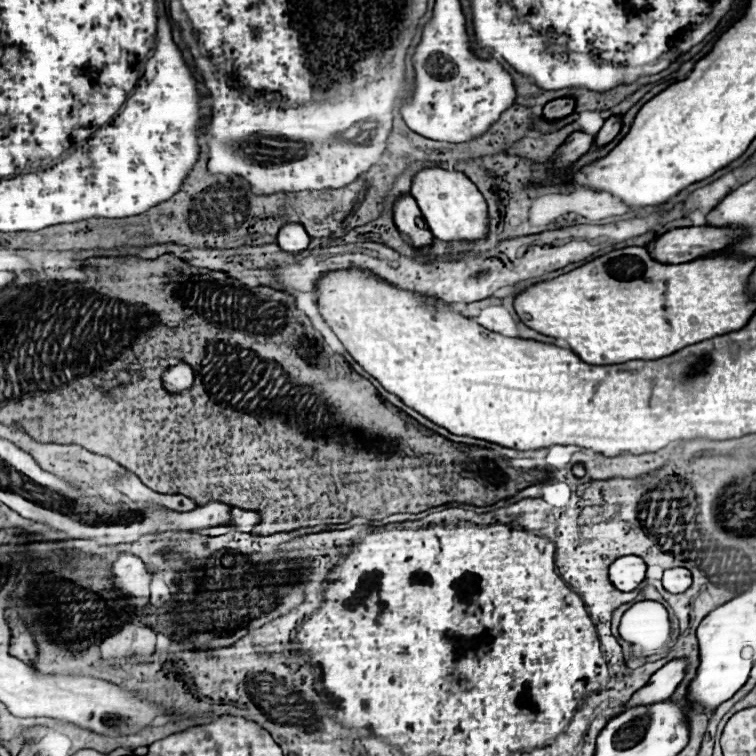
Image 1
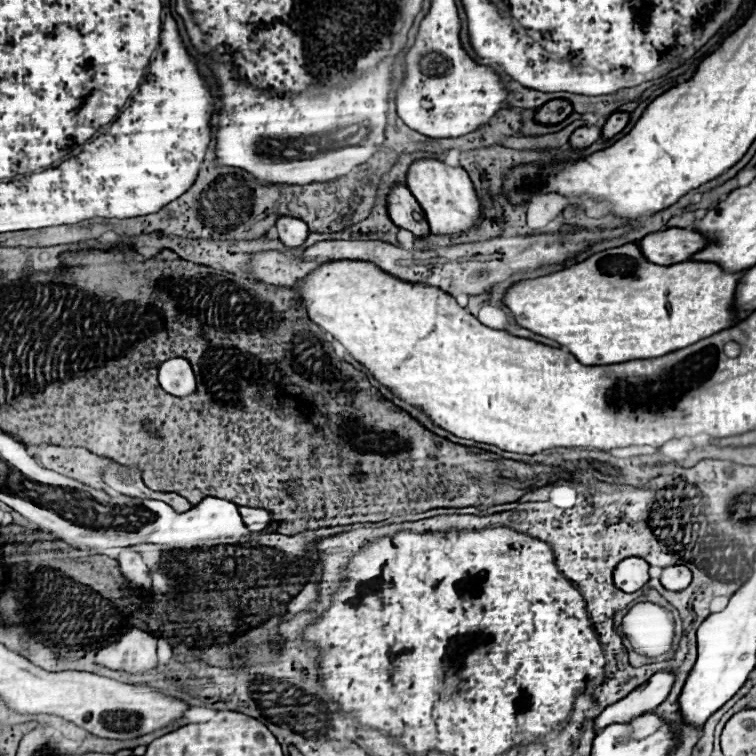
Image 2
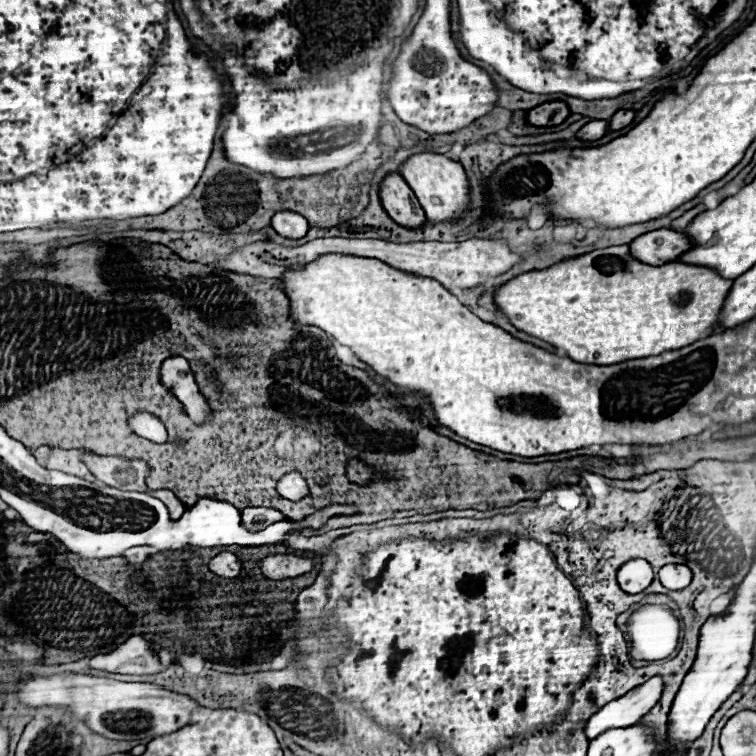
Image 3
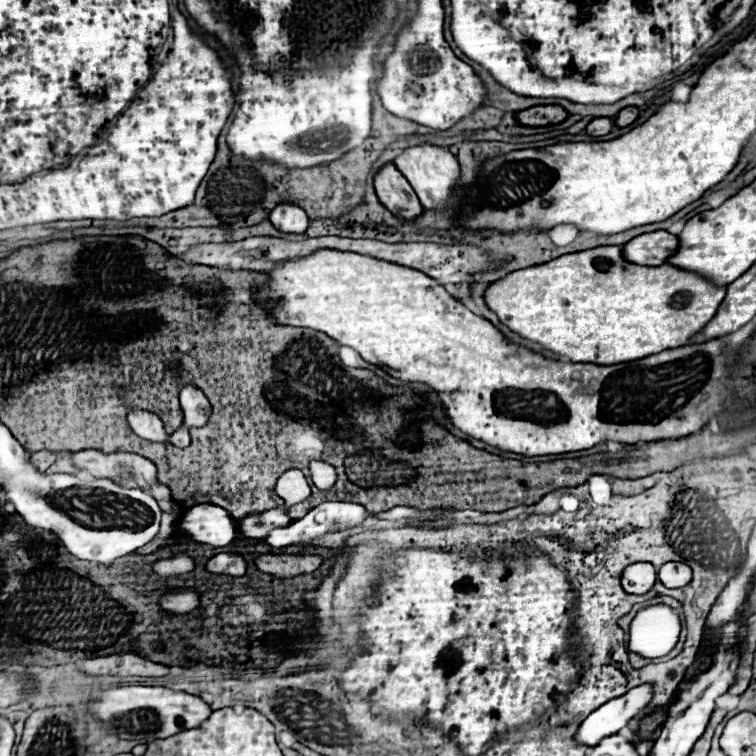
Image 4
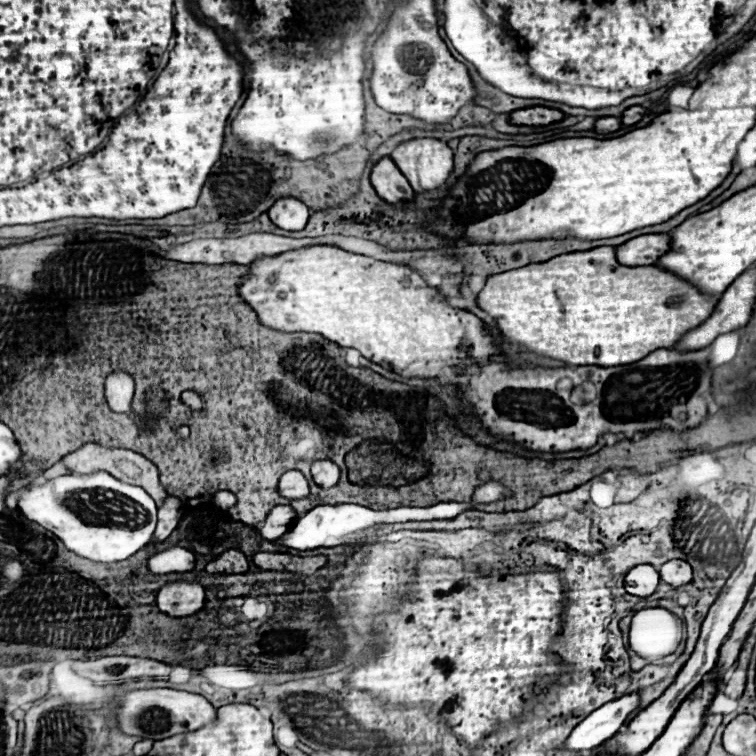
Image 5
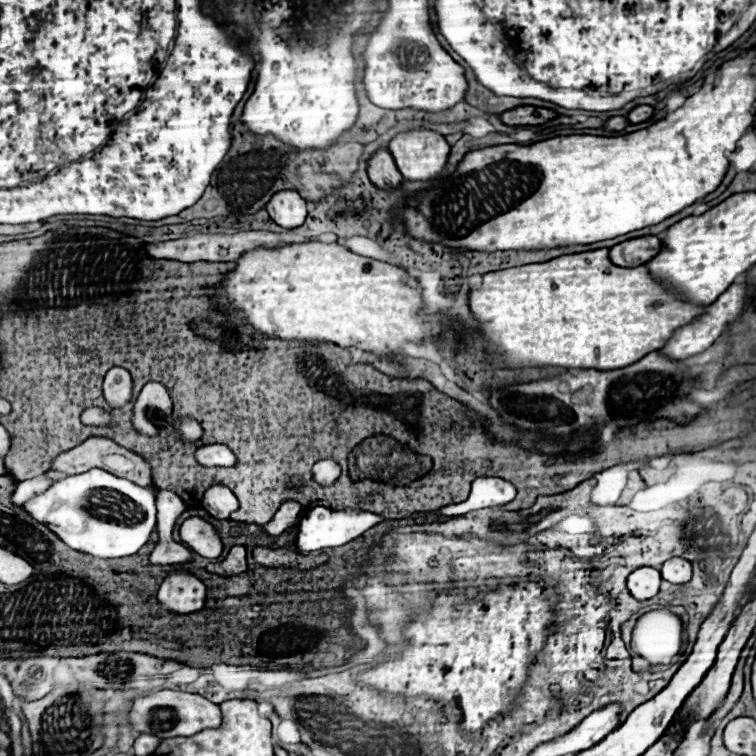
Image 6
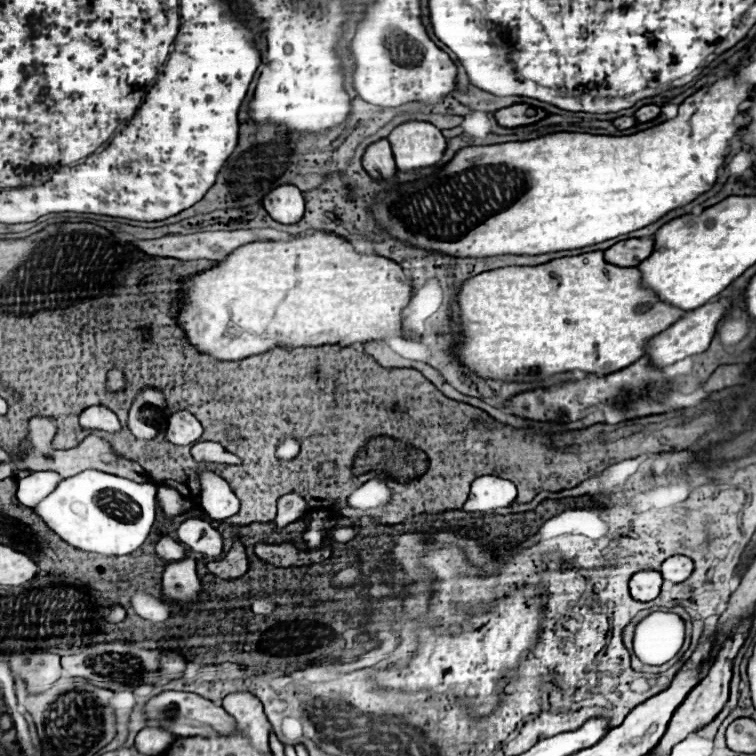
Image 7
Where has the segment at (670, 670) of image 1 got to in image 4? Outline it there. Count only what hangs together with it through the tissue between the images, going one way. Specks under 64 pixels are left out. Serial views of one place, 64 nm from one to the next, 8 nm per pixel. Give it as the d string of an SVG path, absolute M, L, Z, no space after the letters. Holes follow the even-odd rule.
M644 684L632 688L620 698L608 700L596 712L592 712L576 730L574 740L584 746L596 746L604 736L616 734L620 728L628 726L628 722L642 712L642 708L652 700L652 686Z

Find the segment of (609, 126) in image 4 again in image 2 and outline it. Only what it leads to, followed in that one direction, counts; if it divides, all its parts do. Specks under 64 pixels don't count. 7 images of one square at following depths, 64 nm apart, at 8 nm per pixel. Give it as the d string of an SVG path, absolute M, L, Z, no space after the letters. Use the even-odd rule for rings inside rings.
M582 126L570 136L570 146L574 150L582 150L582 148L590 146L592 142L596 142L600 136L602 136L602 128L600 126Z

